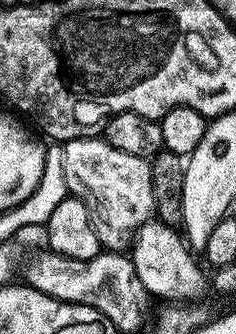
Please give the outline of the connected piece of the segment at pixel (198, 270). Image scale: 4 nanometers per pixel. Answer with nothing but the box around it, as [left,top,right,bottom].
[128,218,207,302]

